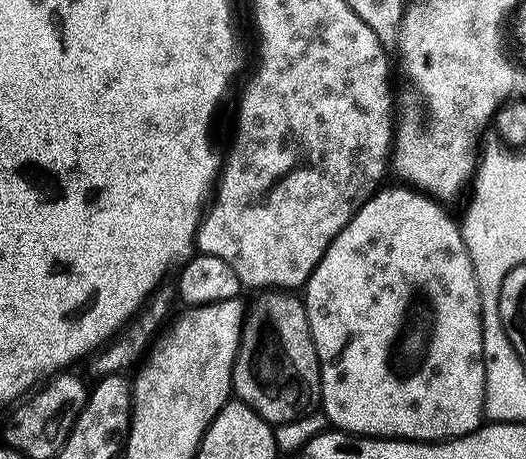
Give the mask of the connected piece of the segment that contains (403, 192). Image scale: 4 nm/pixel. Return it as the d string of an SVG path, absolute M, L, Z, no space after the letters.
M396 185L400 187L385 186L372 196L372 200L364 204L363 209L356 212L356 215L350 221L350 225L346 229L342 229L342 233L330 245L330 249L326 253L326 257L322 257L322 265L318 265L318 269L310 277L306 288L306 306L308 308L308 320L310 321L310 329L312 330L312 340L318 349L318 361L320 362L320 402L322 404L322 414L328 419L329 424L337 432L347 433L353 437L367 437L370 439L386 439L389 441L407 441L410 443L447 443L449 439L461 439L467 435L473 435L480 430L485 422L484 414L484 398L486 397L486 365L484 364L484 314L482 313L482 297L480 296L480 286L478 285L478 277L474 277L474 261L470 261L470 253L466 249L466 241L464 240L464 232L461 224L452 220L452 215L447 206L438 199L433 199L430 195L425 195L423 191L417 191L411 185Z

